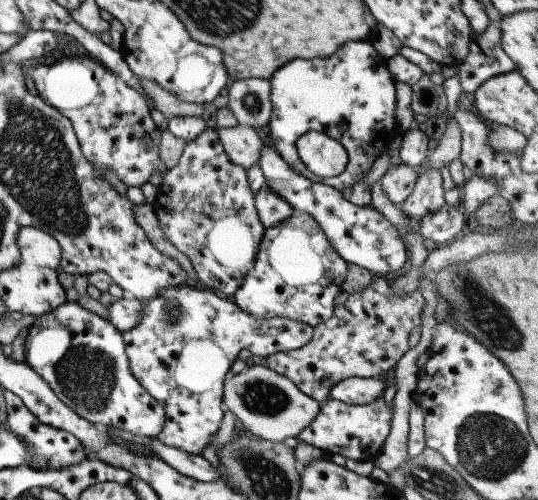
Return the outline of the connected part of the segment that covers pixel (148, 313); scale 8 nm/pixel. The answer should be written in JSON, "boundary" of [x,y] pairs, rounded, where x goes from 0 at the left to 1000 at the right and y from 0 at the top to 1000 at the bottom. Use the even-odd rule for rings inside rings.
{"boundary":[[[340,570],[309,576],[271,600],[253,652],[225,672],[245,752],[307,824],[305,852],[290,876],[309,892],[374,910],[392,872],[405,860],[413,836],[414,760],[428,746],[428,732],[442,704],[467,700],[472,712],[496,714],[500,708],[546,700],[572,686],[580,664],[582,656],[569,646],[539,638],[476,638],[398,586]]]}

